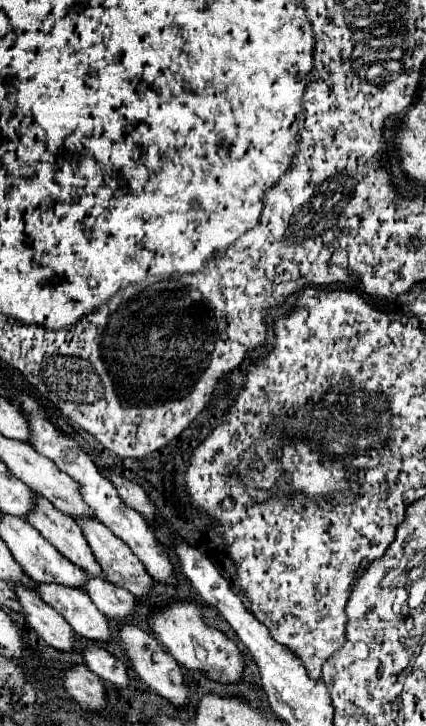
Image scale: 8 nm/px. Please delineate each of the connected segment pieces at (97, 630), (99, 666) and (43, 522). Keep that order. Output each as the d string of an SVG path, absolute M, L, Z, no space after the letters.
M39 584L37 594L47 606L63 614L71 628L89 640L109 640L107 618L97 610L83 590L59 584Z
M85 646L83 648L83 658L85 658L85 664L87 668L91 668L99 678L103 680L109 680L121 688L127 686L127 668L121 660L117 660L113 654L109 654L105 648L99 646Z
M39 498L39 510L35 510L35 514L27 518L27 522L37 528L41 536L49 540L67 560L93 576L103 576L95 556L91 556L91 550L79 526L71 518L67 518L67 514L59 514L59 510L51 506L51 502Z

